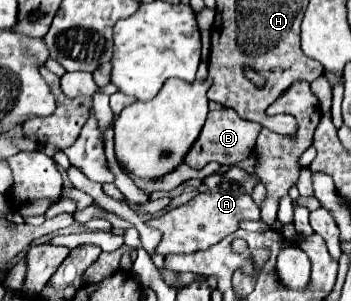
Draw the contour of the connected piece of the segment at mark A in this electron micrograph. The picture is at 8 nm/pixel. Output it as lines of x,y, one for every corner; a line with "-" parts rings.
233,166
229,172
225,174
213,174
209,178
205,178
205,186
209,188
207,194
197,194
191,202
175,208
175,210
169,210
169,212
163,212
159,218
153,218
149,224
159,228
163,232
163,240
161,244
157,246
157,252
167,256
167,254
193,254
197,250
207,250
211,248
213,244
221,242
225,236
233,234
237,228
239,228
239,222
241,220
259,220
259,206
253,202
251,198
251,192
253,192
253,186
257,184
257,178
237,166

